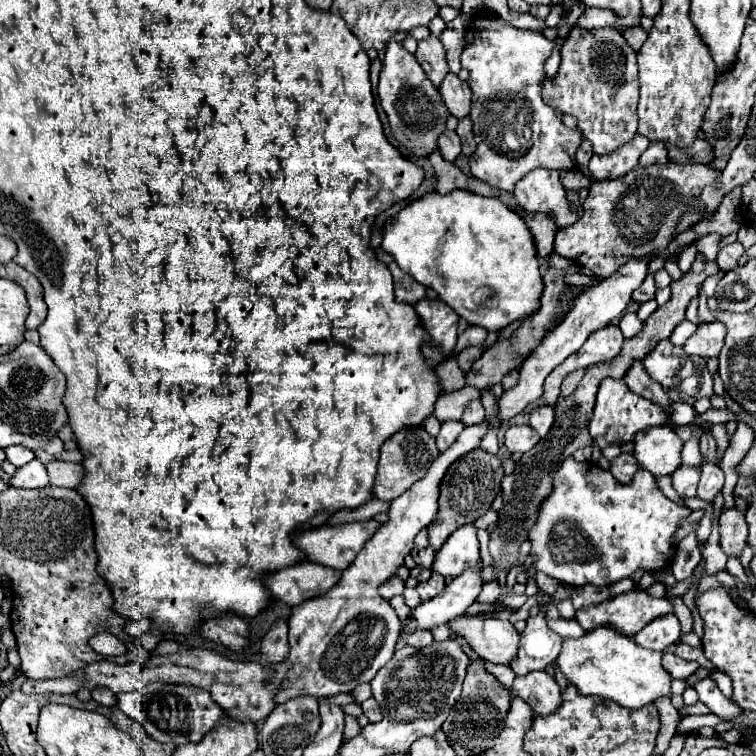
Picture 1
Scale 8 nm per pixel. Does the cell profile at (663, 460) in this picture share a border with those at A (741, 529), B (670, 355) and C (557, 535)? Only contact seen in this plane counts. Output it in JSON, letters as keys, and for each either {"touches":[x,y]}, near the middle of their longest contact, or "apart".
{"A":"apart","B":"apart","C":{"touches":[648,470]}}

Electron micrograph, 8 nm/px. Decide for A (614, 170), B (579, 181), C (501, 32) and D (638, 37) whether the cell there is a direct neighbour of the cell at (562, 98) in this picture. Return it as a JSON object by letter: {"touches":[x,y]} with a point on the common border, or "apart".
{"A":{"touches":[617,148]},"B":"apart","C":{"touches":[542,97]},"D":{"touches":[627,42]}}

